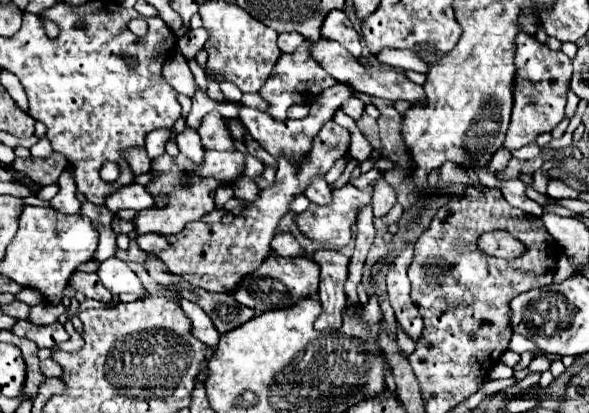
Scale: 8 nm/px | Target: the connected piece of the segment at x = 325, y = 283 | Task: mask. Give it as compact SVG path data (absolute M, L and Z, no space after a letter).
M318 251L312 257L320 265L320 303L322 315L316 319L316 329L340 329L342 325L342 309L346 307L344 283L348 277L350 259L340 255L338 251Z

